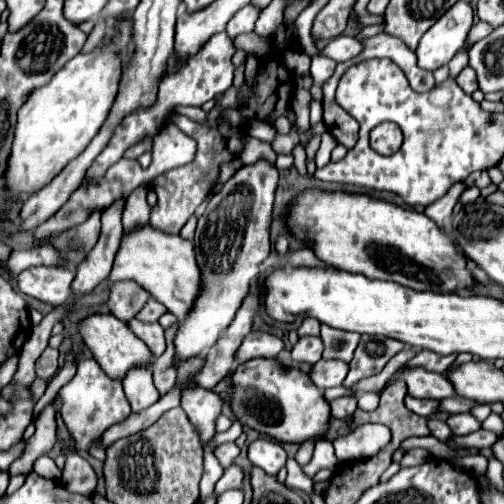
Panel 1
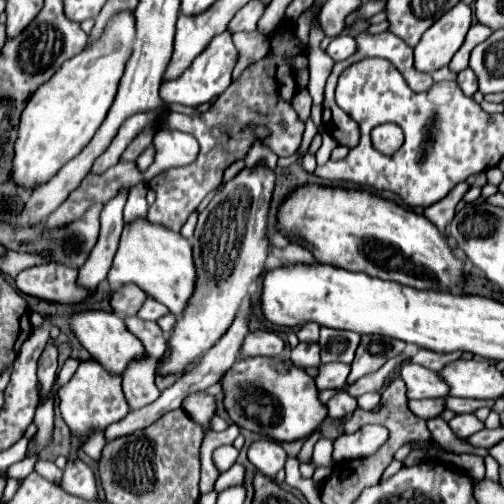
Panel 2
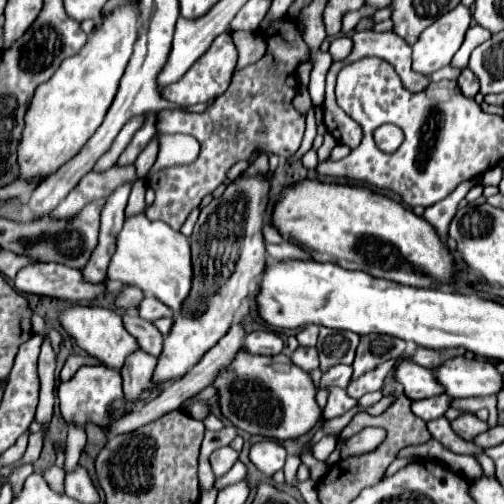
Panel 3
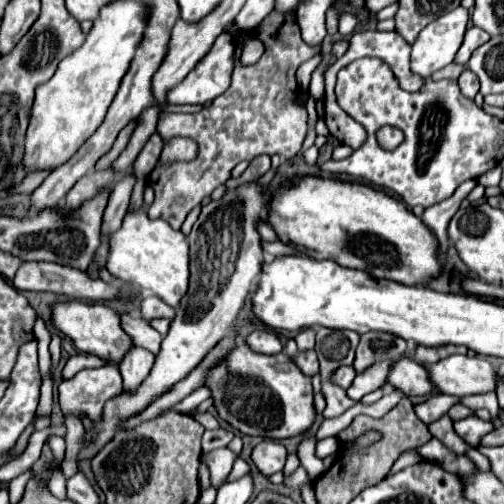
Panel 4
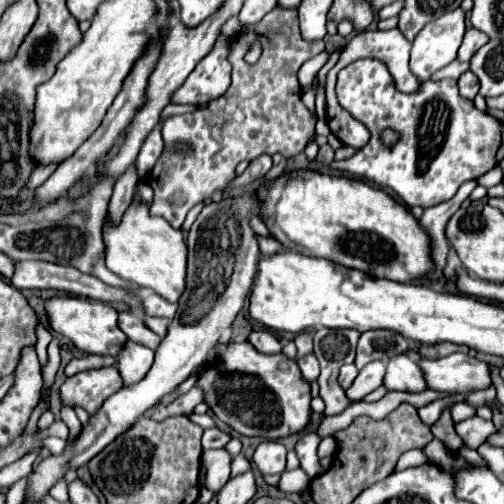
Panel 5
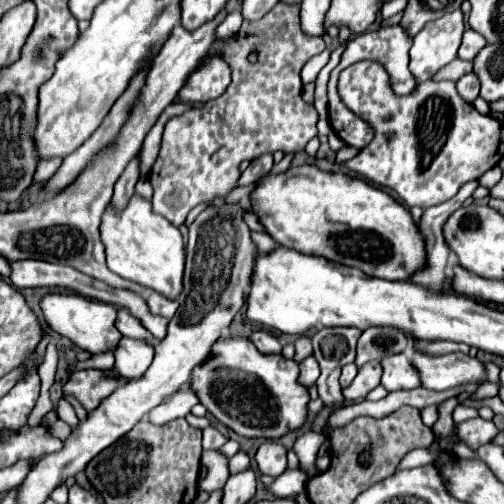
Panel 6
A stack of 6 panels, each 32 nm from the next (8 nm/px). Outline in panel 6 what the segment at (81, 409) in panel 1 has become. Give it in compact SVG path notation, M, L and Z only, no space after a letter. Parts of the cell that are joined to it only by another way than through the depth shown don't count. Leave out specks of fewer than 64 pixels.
M78 370L64 384L64 392L72 394L86 410L94 410L114 388L118 388L118 380L104 376L102 370Z

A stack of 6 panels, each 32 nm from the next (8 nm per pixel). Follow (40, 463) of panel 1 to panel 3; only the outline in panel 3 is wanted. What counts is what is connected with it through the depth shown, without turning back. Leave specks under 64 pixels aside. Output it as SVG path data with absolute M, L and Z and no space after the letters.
M48 466L44 472L42 472L44 480L48 482L48 486L56 492L62 492L64 494L64 470L58 468L58 466Z

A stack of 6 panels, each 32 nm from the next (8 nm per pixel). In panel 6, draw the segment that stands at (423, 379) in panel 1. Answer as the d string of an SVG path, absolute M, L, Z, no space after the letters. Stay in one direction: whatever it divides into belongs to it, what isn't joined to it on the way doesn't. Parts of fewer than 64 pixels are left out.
M392 354L386 356L384 360L380 360L382 364L382 386L388 392L394 390L410 390L410 388L418 388L420 386L420 378L416 368L412 368L410 360L406 354Z

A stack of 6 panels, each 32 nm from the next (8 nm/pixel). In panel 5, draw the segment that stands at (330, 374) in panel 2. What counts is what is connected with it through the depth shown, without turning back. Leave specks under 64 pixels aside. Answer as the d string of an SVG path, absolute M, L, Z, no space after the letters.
M348 364L348 366L344 366L344 368L340 370L340 376L338 376L338 382L340 382L340 386L346 390L346 388L348 388L348 386L354 382L356 374L358 374L358 368L356 368L354 364Z

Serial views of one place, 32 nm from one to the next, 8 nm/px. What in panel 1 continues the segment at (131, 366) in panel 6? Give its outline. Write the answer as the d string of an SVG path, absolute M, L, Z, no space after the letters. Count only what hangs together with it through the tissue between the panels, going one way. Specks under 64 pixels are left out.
M152 366L132 368L132 372L128 372L128 376L124 376L122 384L124 384L124 394L134 412L152 406L160 398L158 390L152 382Z

